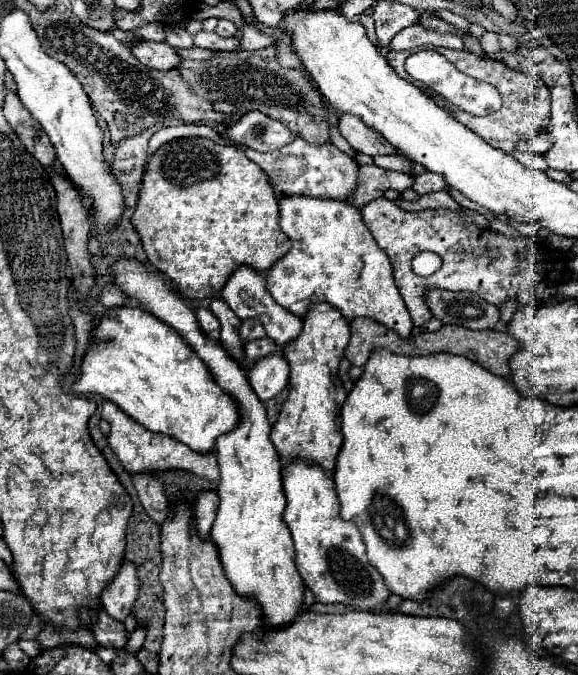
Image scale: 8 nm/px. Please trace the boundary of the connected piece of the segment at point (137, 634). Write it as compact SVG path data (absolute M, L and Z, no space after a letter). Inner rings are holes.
M140 624L140 626L132 632L132 636L130 636L130 640L128 640L126 650L130 650L130 652L138 652L138 650L142 648L142 644L144 644L144 634L146 634L146 626L144 626L144 624Z

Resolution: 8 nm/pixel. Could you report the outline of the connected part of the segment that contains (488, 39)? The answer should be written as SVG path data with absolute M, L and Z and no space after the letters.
M484 32L484 36L478 38L484 52L498 52L498 34L496 32Z

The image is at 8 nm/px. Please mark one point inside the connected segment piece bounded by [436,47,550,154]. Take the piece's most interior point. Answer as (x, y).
(524, 111)

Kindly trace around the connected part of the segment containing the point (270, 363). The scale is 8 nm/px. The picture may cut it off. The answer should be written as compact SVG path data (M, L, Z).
M280 354L262 358L250 370L250 386L262 402L276 398L288 384L288 362Z

